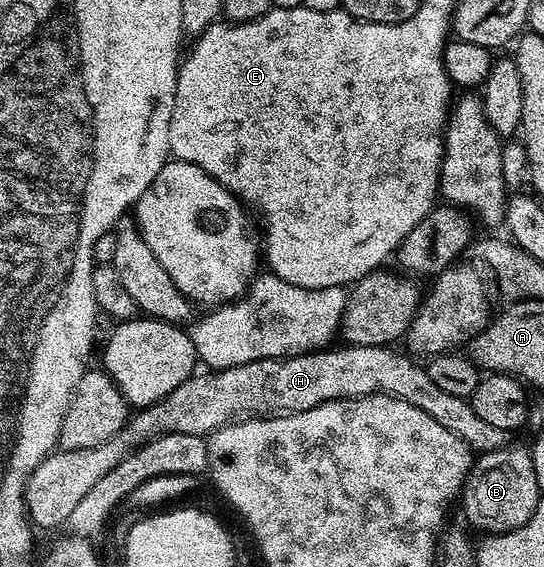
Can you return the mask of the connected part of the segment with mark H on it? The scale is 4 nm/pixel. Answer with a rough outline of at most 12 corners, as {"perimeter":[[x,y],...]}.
{"perimeter":[[342,344],[189,377],[111,439],[58,448],[25,484],[38,530],[160,433],[387,393],[459,435],[506,448],[428,368]]}

